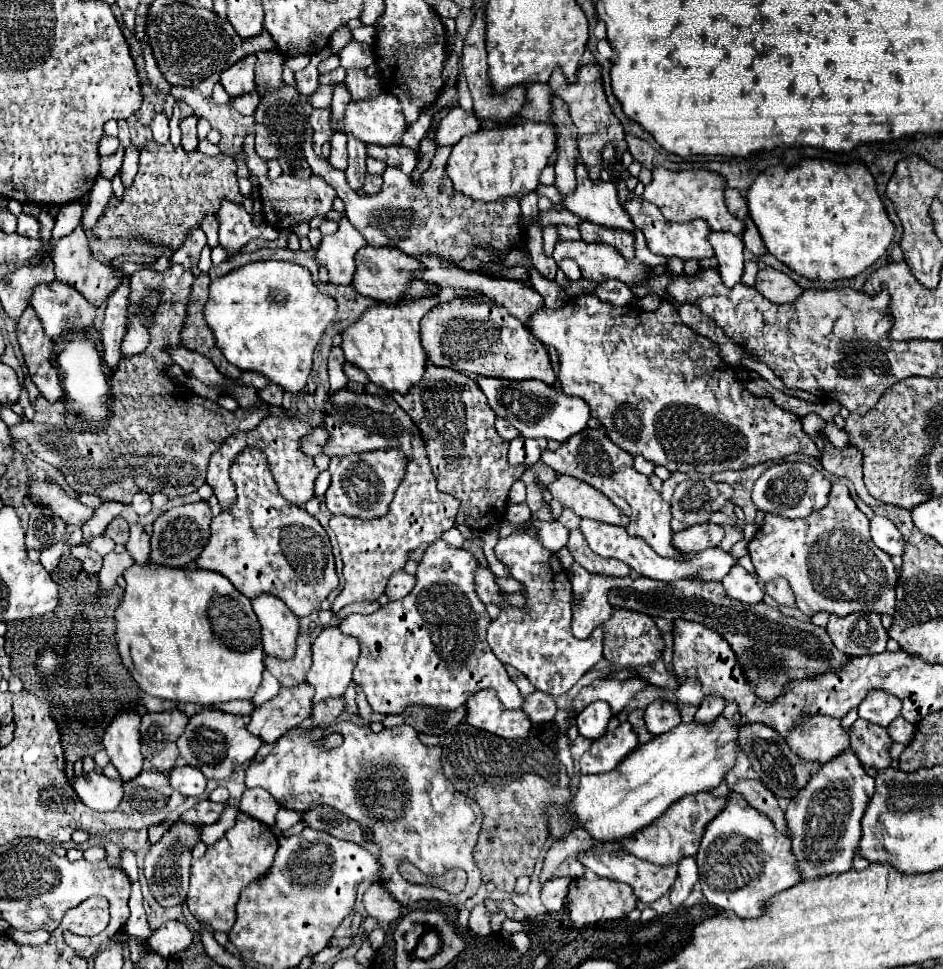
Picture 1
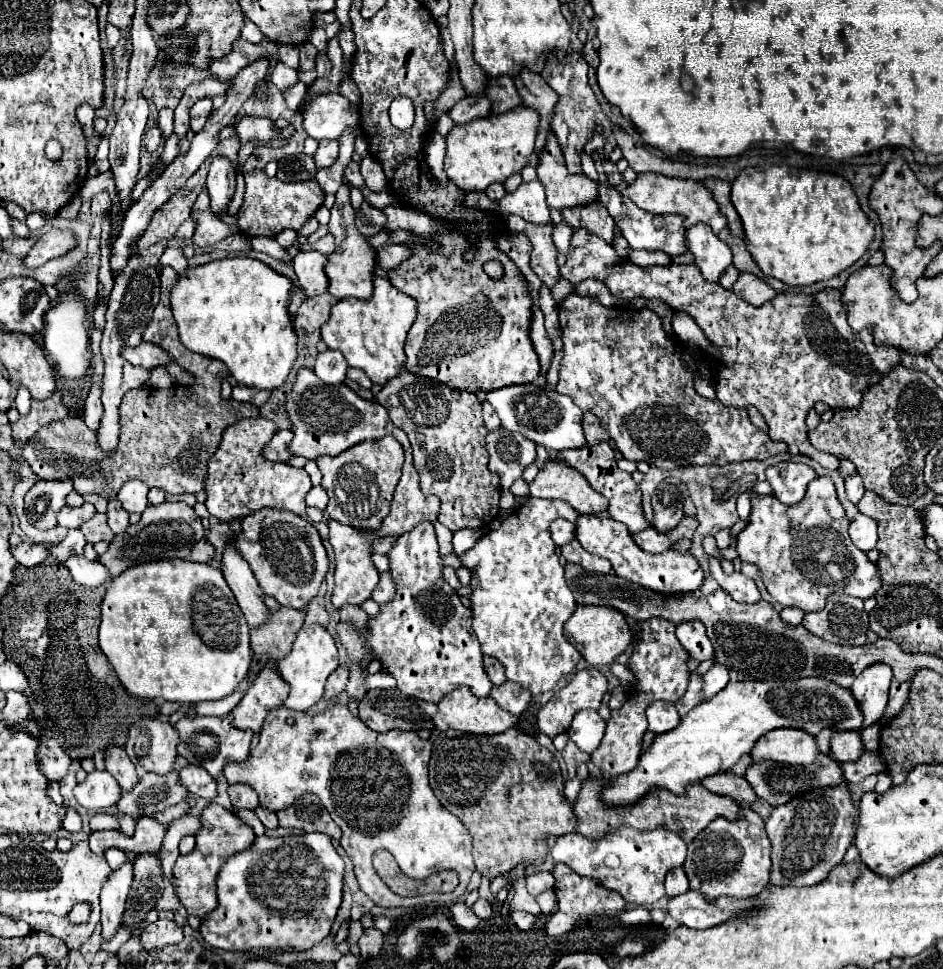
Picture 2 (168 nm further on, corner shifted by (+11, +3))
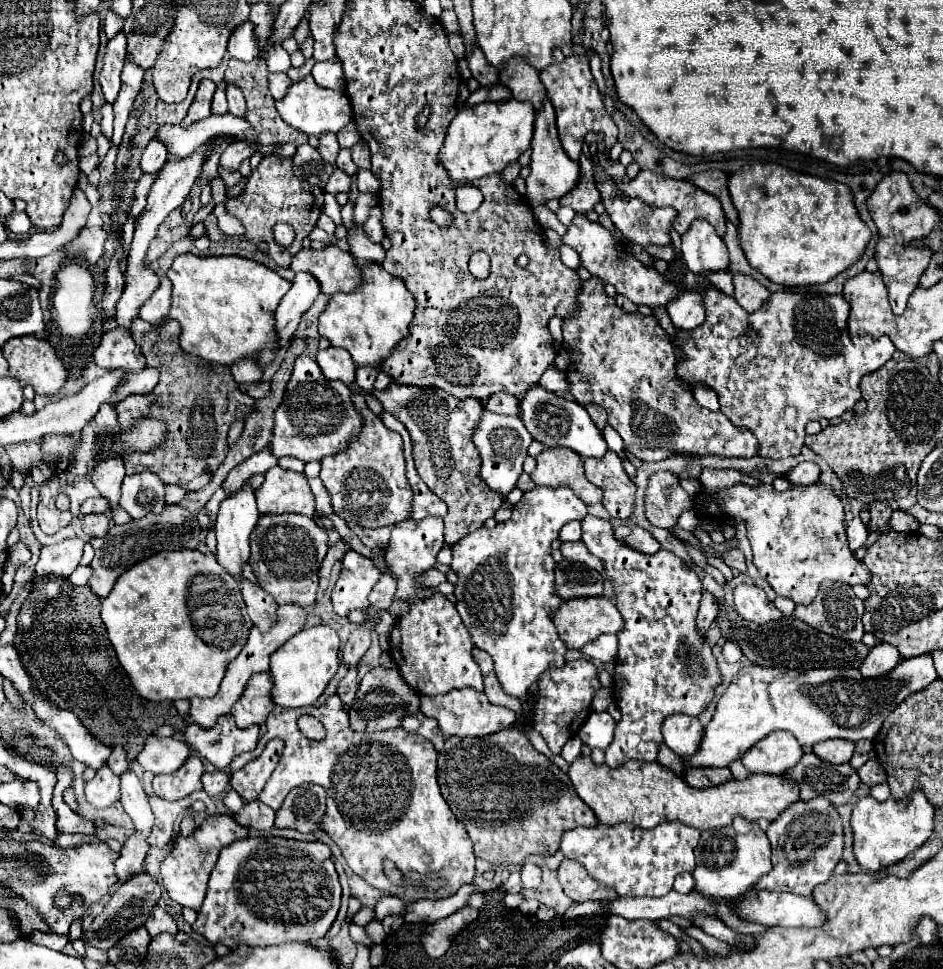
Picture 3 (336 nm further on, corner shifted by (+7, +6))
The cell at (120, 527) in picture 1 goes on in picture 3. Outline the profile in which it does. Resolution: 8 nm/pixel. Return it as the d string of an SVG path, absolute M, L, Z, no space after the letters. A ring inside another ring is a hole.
M83 515L83 531L89 537L105 537L109 531L109 519L105 515Z

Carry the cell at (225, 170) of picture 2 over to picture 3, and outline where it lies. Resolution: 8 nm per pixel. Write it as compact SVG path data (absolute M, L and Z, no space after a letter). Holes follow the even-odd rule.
M237 139L237 141L233 141L233 143L227 145L227 149L225 149L223 155L221 155L219 165L221 165L221 169L225 169L225 171L239 171L241 161L245 161L247 157L251 157L253 153L255 153L255 151L251 149L251 141L247 141L247 139Z

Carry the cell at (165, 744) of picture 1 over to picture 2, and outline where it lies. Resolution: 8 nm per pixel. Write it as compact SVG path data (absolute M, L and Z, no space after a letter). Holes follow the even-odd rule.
M141 718L129 728L127 756L133 764L143 766L147 772L169 774L177 758L177 732L169 722L157 718Z

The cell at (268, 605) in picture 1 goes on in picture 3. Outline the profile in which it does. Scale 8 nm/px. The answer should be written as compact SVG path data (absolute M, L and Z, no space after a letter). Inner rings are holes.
M241 487L235 495L227 497L217 513L215 519L215 531L217 531L217 561L223 565L223 569L237 581L243 581L243 567L249 561L249 535L255 529L255 523L259 519L259 511L255 505L255 495L251 487Z

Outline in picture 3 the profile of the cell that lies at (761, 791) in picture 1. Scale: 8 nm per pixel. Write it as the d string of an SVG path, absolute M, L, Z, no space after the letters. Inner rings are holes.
M699 767L699 769L687 769L683 779L697 789L703 787L715 787L725 781L733 781L733 775L729 769L715 769L715 767Z

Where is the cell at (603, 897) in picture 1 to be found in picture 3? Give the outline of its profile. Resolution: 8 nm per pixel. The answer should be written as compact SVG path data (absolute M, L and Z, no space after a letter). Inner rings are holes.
M563 859L563 863L557 869L557 879L559 879L565 895L569 895L577 903L583 903L589 899L609 901L609 899L617 897L615 891L611 891L605 885L591 879L587 875L586 869L578 861Z

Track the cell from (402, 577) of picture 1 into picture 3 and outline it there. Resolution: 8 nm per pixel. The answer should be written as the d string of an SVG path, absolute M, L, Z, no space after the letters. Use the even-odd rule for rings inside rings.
M383 573L373 591L369 593L369 603L375 605L377 609L389 609L395 597L395 579L389 573Z

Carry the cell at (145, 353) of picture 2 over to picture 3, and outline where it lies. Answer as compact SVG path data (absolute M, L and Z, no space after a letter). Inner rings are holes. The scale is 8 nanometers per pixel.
M113 329L103 333L99 347L93 353L97 365L107 369L125 369L129 373L139 373L145 365L141 349L133 343L131 335L125 329Z

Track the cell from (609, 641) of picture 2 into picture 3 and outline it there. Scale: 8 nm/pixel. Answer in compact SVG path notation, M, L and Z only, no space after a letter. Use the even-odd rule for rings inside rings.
M605 597L565 601L553 613L553 621L569 649L581 649L589 641L595 641L601 633L617 635L623 629L621 613Z

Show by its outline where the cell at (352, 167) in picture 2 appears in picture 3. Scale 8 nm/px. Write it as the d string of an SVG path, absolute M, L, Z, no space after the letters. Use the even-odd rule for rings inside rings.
M341 149L341 151L339 151L339 157L337 157L337 161L335 161L335 167L341 169L341 171L345 171L345 173L351 175L351 177L359 171L357 165L353 163L353 159L351 159L351 151L349 151L349 149Z

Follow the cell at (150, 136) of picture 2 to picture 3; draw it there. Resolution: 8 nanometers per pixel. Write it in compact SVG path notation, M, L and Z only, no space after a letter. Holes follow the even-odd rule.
M153 137L149 141L149 145L143 149L143 157L141 157L141 169L145 173L155 173L161 169L161 165L165 165L167 161L167 153L165 153L165 145L161 145L161 141L157 141L157 137Z

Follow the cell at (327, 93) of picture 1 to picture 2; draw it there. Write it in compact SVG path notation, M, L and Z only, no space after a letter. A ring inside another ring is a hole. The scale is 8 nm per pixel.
M297 82L297 84L289 86L289 88L283 92L283 98L285 98L285 102L287 102L287 106L289 106L291 110L297 110L299 104L301 104L301 100L303 100L303 96L305 96L305 92L307 92L307 84Z

